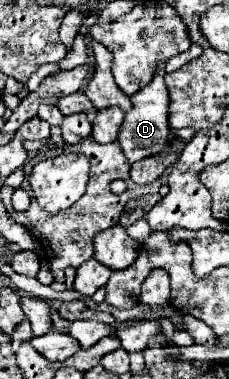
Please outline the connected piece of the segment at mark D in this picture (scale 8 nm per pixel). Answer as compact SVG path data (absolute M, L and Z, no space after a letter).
M160 63L160 73L156 73L154 81L148 83L144 89L134 93L132 109L124 117L124 129L120 129L120 147L128 159L128 163L136 163L148 155L156 155L164 149L170 137L170 125L168 125L168 91L164 83L164 63Z

